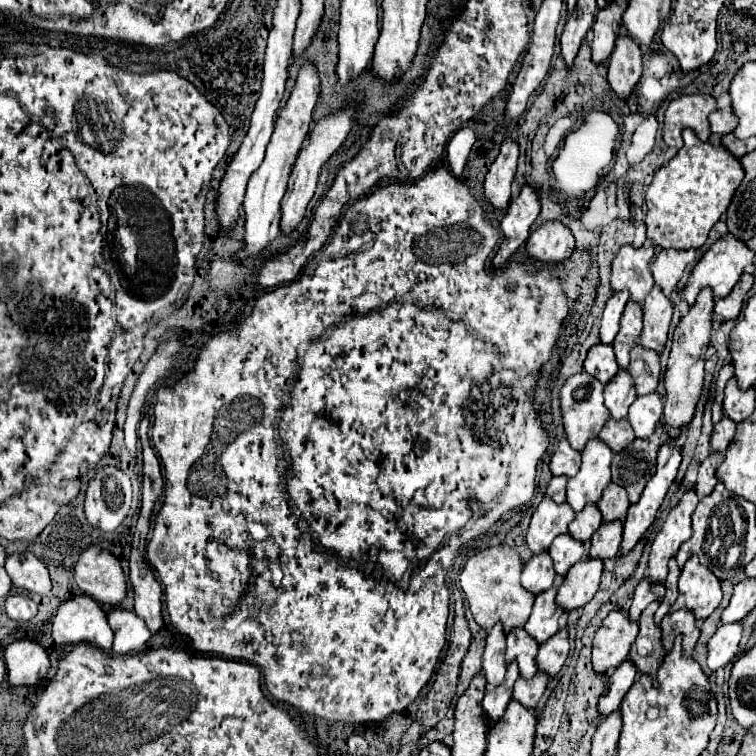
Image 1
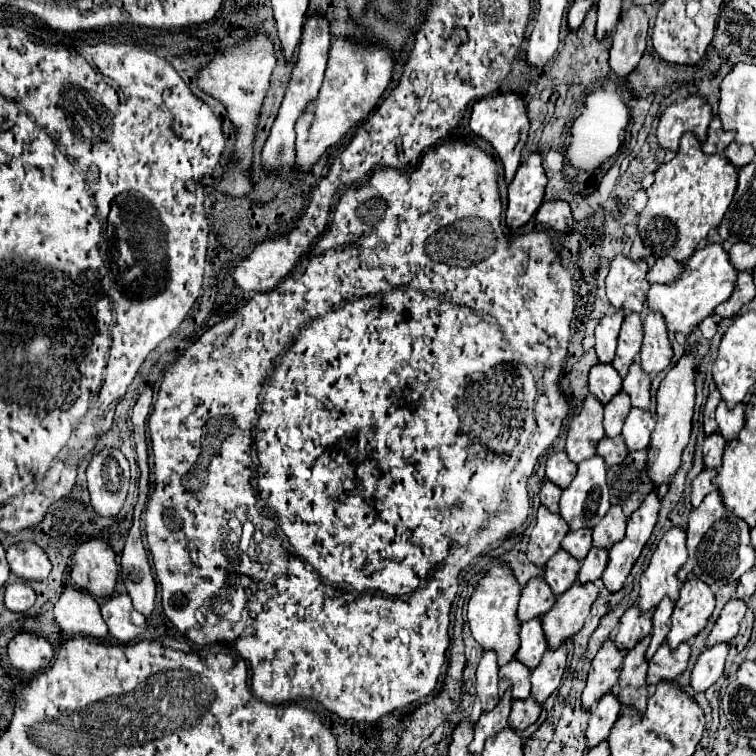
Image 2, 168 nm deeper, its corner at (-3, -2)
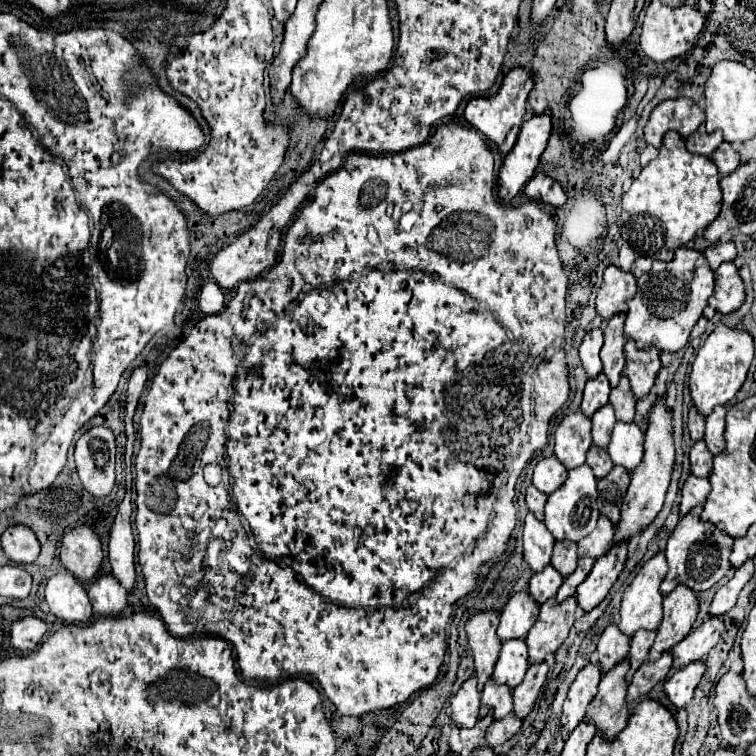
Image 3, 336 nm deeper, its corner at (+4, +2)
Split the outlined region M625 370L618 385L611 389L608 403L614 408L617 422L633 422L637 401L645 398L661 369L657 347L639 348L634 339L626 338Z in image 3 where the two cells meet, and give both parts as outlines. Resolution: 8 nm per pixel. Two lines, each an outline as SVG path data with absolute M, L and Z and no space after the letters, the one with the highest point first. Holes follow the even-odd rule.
M626 338L625 350L625 370L623 374L629 378L631 390L637 400L645 398L655 377L661 369L660 355L657 347L639 348L634 339Z
M621 374L618 385L611 389L608 403L614 408L617 422L633 422L637 399L631 390L629 378Z

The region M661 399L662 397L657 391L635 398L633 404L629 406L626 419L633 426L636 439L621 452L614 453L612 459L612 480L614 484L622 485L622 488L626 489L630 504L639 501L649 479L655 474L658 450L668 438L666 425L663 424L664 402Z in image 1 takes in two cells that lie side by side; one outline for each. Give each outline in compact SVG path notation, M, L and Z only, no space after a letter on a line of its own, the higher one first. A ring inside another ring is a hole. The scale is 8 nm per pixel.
M657 391L637 396L629 406L626 419L633 426L636 438L646 438L653 434L657 423L663 420L664 402Z
M660 420L650 437L636 438L621 452L614 453L612 480L626 489L630 504L639 501L649 479L655 474L657 453L667 438L666 425Z

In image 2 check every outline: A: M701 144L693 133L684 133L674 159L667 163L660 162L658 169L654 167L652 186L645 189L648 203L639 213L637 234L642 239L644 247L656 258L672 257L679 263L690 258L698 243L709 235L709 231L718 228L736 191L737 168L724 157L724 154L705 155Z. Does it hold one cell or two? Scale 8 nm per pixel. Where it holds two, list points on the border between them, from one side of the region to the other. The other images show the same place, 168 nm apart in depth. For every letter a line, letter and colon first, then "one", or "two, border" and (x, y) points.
A: one

